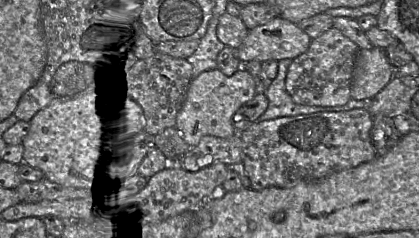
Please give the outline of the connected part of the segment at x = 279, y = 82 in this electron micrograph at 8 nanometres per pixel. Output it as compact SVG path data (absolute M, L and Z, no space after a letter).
M283 59L278 62L278 73L265 92L268 107L256 122L288 116L335 113L324 111L324 107L298 105L292 100L285 89L285 79L291 63L292 59Z

